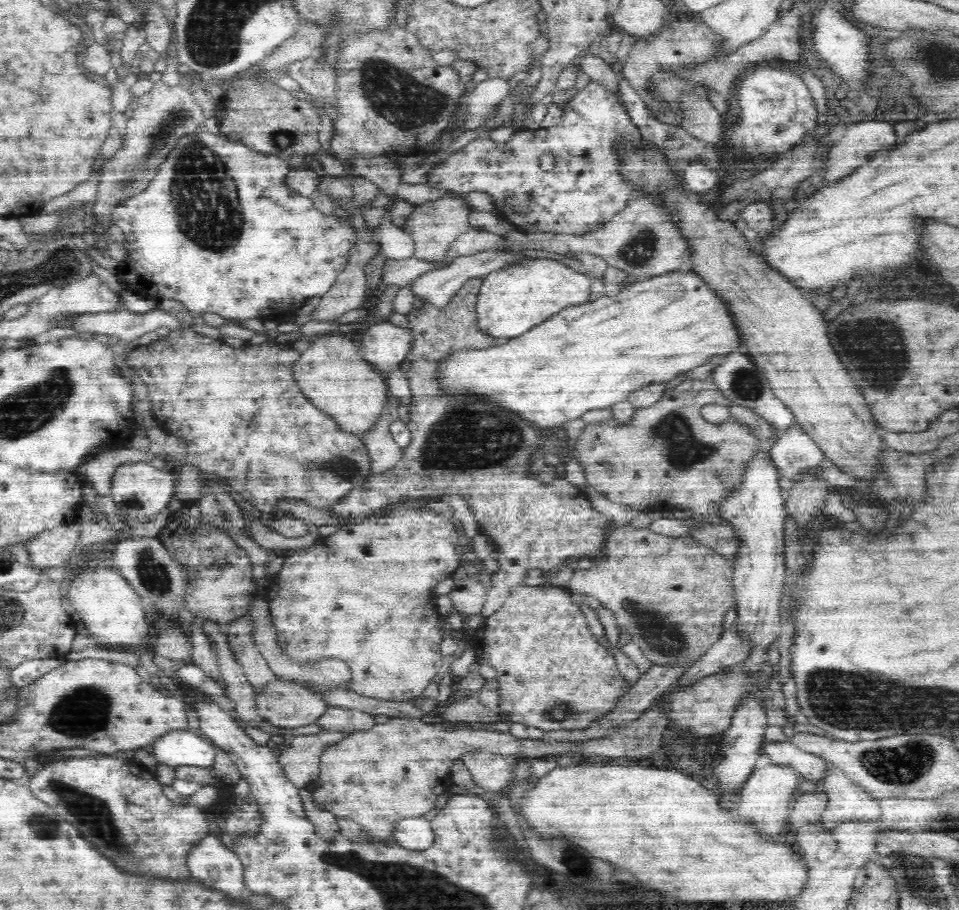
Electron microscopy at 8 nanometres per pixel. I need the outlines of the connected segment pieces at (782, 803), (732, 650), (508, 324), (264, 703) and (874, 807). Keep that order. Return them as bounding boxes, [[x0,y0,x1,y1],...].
[[734,759,802,840],[678,629,748,684],[477,259,591,336],[252,674,327,728],[818,769,883,830]]

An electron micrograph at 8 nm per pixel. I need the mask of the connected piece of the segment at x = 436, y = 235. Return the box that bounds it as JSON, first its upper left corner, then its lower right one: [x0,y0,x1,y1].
[403,193,473,259]

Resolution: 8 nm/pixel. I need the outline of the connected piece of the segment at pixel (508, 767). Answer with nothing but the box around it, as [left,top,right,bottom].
[460,751,514,794]

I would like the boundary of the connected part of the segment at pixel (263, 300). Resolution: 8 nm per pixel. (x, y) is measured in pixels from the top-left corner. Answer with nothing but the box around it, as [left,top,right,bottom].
[110,128,357,322]

